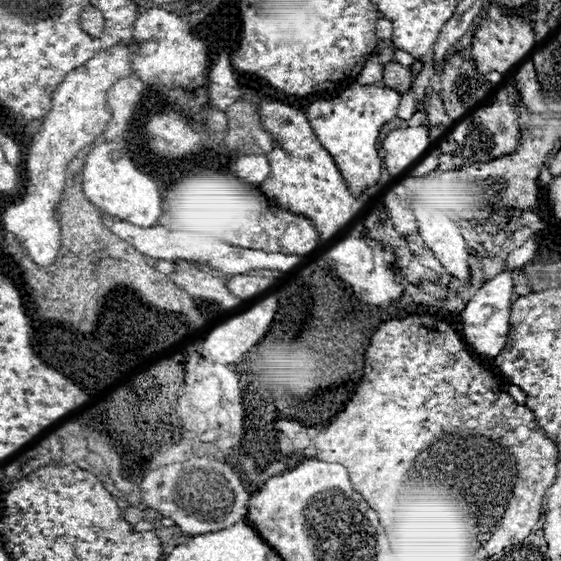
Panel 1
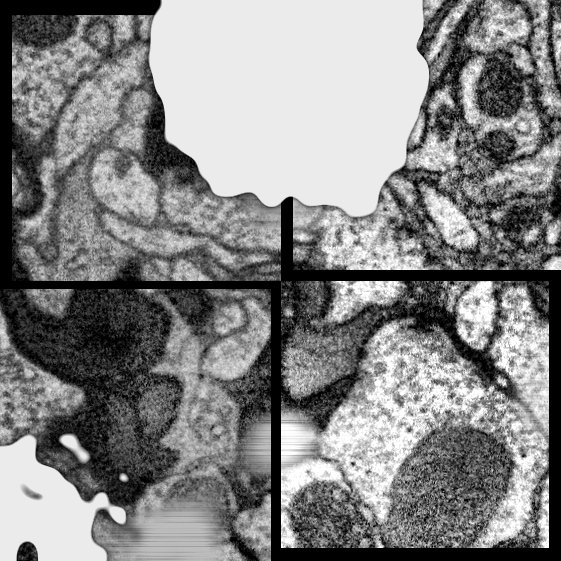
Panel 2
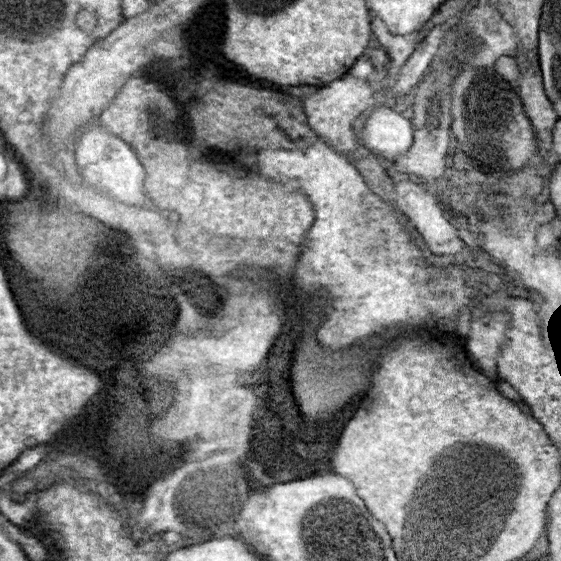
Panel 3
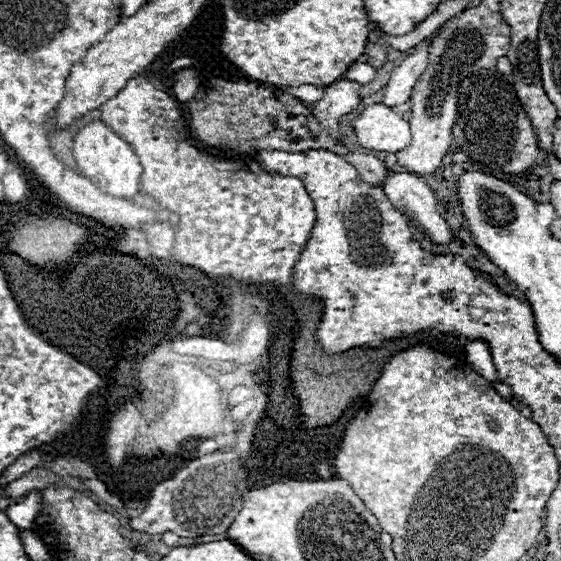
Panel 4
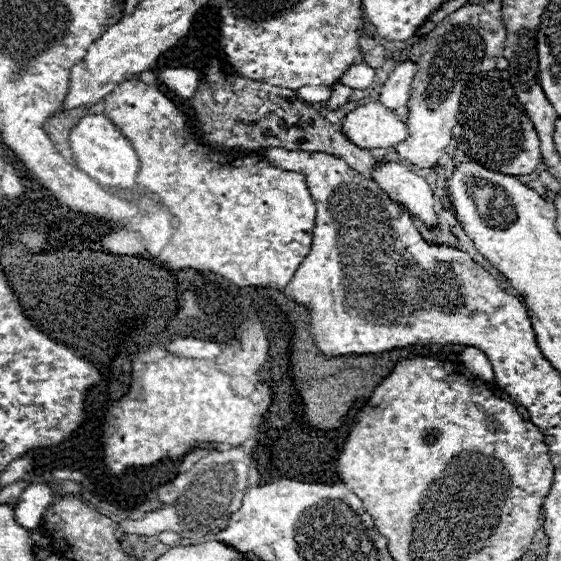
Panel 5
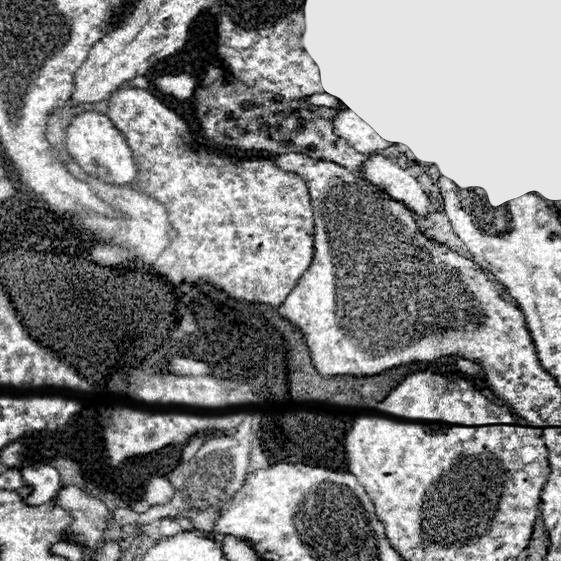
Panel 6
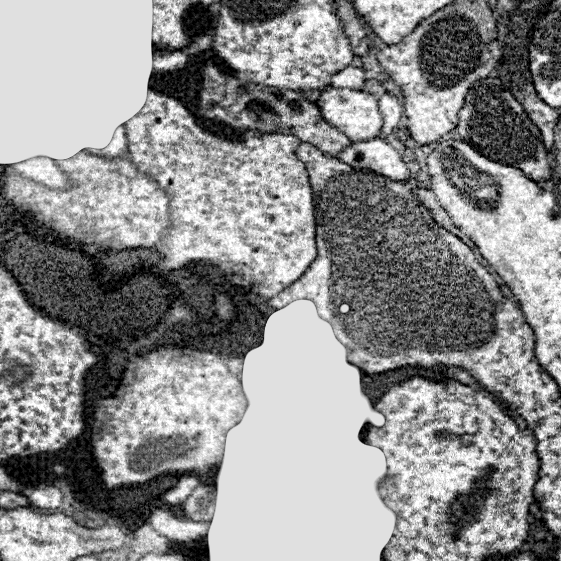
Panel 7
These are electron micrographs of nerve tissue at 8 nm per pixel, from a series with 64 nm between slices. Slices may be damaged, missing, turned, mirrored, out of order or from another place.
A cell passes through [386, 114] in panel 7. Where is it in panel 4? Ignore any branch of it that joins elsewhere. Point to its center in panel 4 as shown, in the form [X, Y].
[403, 79]

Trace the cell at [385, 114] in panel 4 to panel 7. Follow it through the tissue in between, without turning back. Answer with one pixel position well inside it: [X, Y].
[357, 116]

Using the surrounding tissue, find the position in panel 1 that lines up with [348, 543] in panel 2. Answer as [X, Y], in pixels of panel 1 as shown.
[355, 549]

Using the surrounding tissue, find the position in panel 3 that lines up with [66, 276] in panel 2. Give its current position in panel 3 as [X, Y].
[54, 261]

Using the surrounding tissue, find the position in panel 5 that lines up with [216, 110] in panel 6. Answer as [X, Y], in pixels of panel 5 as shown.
[217, 103]

